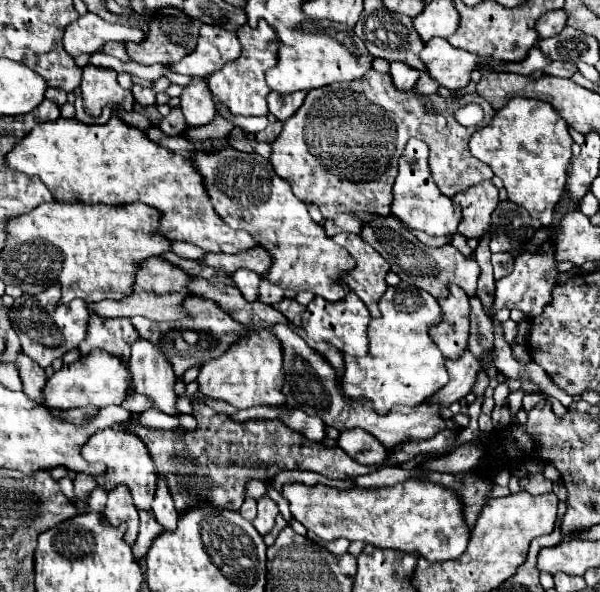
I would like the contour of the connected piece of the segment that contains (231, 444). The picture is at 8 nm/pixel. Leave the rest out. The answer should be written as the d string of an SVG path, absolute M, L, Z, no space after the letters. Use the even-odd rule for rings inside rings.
M193 398L191 416L197 420L197 428L183 434L171 430L151 430L141 424L129 426L129 430L145 442L155 464L155 474L165 478L179 514L191 510L193 500L207 500L223 510L239 510L245 500L245 486L251 478L271 482L281 470L311 470L333 480L371 472L371 468L353 462L339 446L329 448L309 442L295 430L289 430L289 426L285 426L279 418L233 422L227 414L215 412L197 398ZM185 476L193 476L193 480L179 480Z

